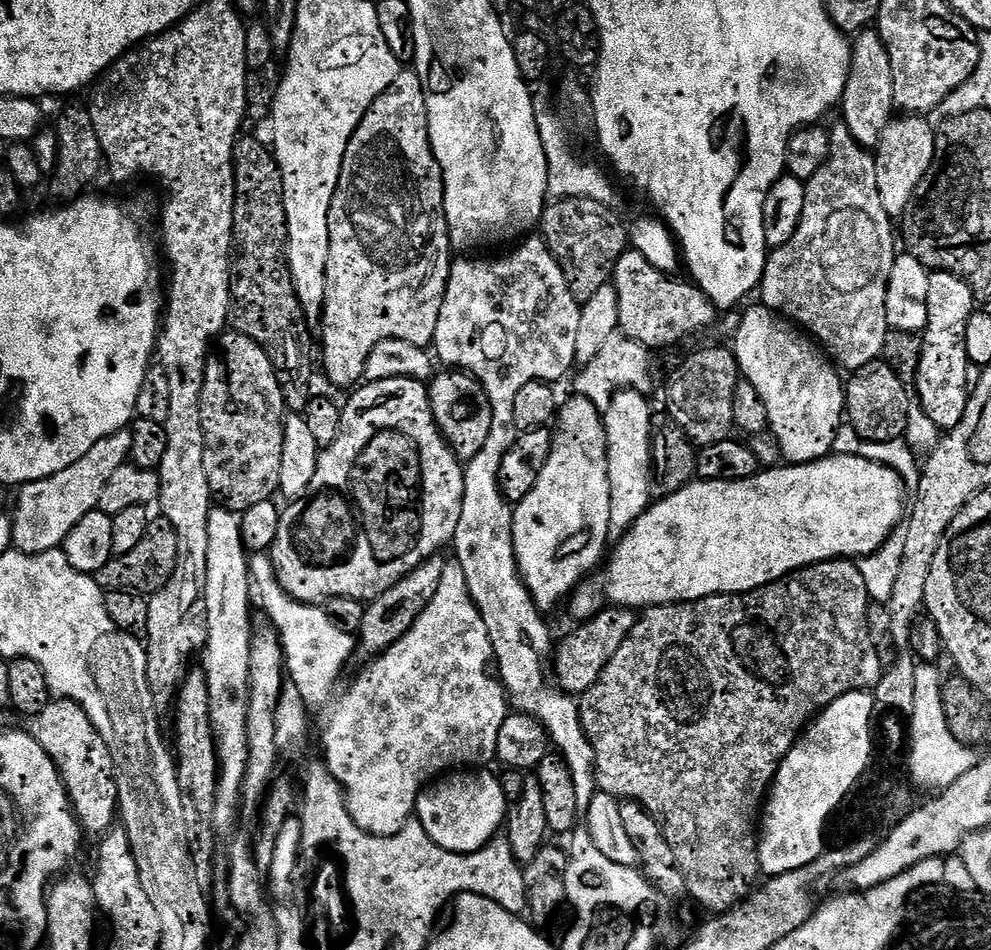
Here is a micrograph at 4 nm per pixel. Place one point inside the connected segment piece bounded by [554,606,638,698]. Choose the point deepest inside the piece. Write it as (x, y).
(580, 657)

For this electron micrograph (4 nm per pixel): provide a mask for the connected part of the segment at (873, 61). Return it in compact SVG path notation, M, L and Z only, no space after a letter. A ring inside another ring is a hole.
M865 30L851 41L852 56L844 87L842 122L850 134L863 146L872 150L879 144L886 126L894 119L894 78L890 74L890 58L879 31Z

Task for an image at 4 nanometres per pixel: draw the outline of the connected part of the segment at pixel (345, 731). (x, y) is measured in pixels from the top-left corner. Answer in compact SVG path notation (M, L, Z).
M454 562L445 563L442 570L442 586L438 586L438 594L434 594L434 602L426 606L418 622L414 622L414 626L410 626L408 633L398 642L394 642L394 646L390 646L383 654L375 657L369 663L372 665L324 712L324 757L322 760L329 774L343 788L350 818L354 818L354 822L363 832L368 832L372 836L398 834L404 829L405 824L413 819L416 799L420 797L420 791L429 782L453 770L476 770L481 766L491 765L488 763L496 760L498 730L502 730L502 722L510 715L510 701L499 679L490 671L493 660L490 634L486 634L486 622L482 622L480 611L476 609L476 604L470 598L470 590L466 586L466 574L462 574L462 566Z

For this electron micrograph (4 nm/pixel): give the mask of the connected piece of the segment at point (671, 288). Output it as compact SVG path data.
M635 250L624 252L612 272L610 283L618 294L619 331L649 350L680 344L706 331L718 315L716 305L710 303L695 284L672 279L676 278L650 266Z

